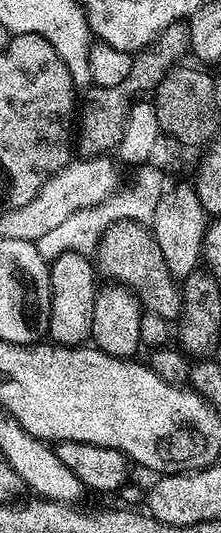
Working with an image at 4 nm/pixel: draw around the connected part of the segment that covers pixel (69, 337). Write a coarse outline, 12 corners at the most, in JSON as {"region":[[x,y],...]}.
{"region":[[81,253],[51,261],[48,336],[66,348],[92,334],[98,272]]}

